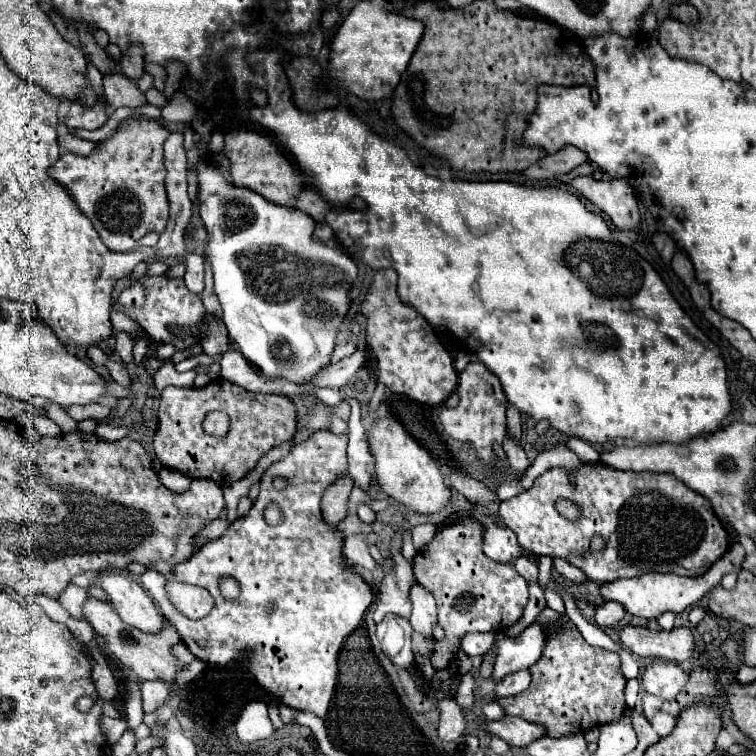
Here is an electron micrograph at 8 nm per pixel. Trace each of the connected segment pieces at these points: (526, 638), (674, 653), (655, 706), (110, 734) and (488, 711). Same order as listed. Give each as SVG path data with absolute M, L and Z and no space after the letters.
M537 624L527 626L517 638L509 638L507 634L499 632L495 638L497 656L493 662L493 680L501 680L509 674L527 670L533 666L545 646L545 630Z
M623 626L619 630L619 638L637 656L685 662L693 654L693 634L687 628L653 632L643 626Z
M647 694L647 696L643 698L643 708L645 708L645 716L647 716L649 720L651 720L651 718L655 716L655 712L657 712L657 710L661 708L661 704L663 704L663 702L661 702L659 698L655 698L655 696L649 696L649 694Z
M103 716L103 718L101 718L101 730L103 730L107 742L109 742L109 744L115 744L115 742L121 738L121 734L127 730L127 720L125 720L123 716L121 716L121 718Z
M487 702L487 704L483 704L483 716L491 718L491 720L501 720L501 718L505 718L505 710L497 702Z

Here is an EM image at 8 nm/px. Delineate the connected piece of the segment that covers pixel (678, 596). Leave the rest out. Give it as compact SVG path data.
M737 542L729 548L729 552L717 560L703 576L697 578L685 578L685 576L677 576L677 574L643 574L637 578L629 578L629 580L615 580L611 584L603 584L601 586L601 594L605 600L615 600L621 602L629 614L641 616L641 618L657 618L663 612L671 610L671 612L683 612L685 608L697 604L705 594L709 594L709 590L713 590L713 586L717 586L721 582L721 578L729 572L741 572L741 564L745 560L745 548Z

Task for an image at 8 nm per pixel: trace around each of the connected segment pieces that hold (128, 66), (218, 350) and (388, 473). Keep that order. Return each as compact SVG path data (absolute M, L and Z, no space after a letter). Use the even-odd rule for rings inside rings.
M133 46L129 48L127 52L123 52L123 58L121 58L121 72L129 78L129 80L137 80L141 78L141 74L145 72L143 70L143 50Z
M211 318L207 332L201 334L201 346L203 346L203 352L205 352L207 356L223 354L223 352L229 348L227 342L229 342L229 338L227 338L225 324L223 324L219 318Z
M375 420L367 436L377 462L375 476L385 494L419 514L433 514L437 510L443 510L451 502L451 488L445 484L443 474L435 466L433 458L403 430L403 426L397 420Z

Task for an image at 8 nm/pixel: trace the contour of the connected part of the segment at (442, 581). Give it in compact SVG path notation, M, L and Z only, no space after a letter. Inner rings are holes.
M477 520L471 522L461 522L461 524L451 524L445 526L437 532L437 536L433 538L433 542L419 550L417 556L413 558L413 572L415 572L415 580L421 586L427 586L427 590L435 596L437 606L439 606L439 625L445 630L445 638L439 640L423 640L423 636L413 632L413 652L415 652L415 662L419 664L423 676L427 678L427 682L441 682L445 678L451 678L453 674L457 674L457 666L455 666L455 652L459 648L461 638L467 632L499 632L501 628L507 630L509 626L513 626L525 610L529 592L527 592L527 582L525 578L521 578L521 574L517 574L515 566L509 562L493 562L491 558L485 556L483 552L483 534L485 534L485 526L481 526Z

